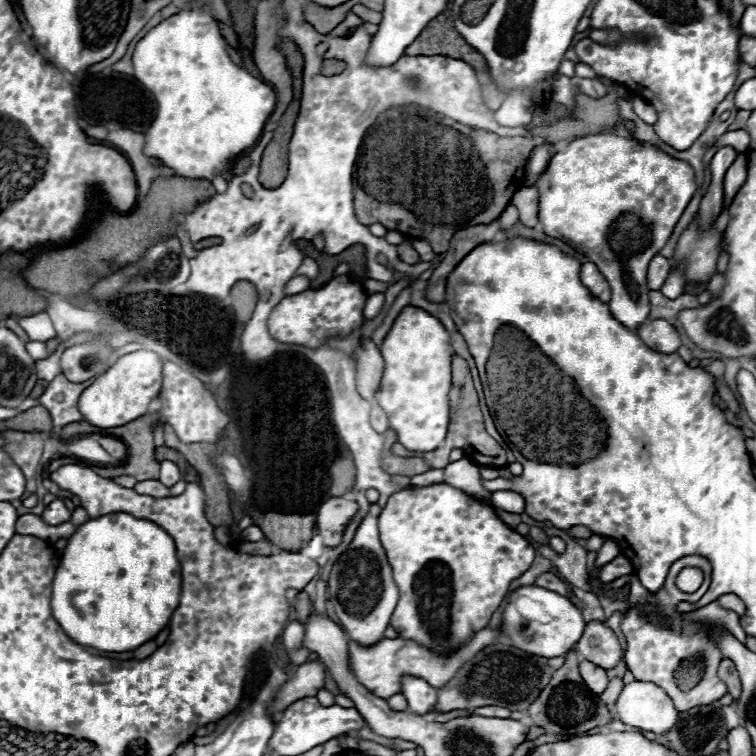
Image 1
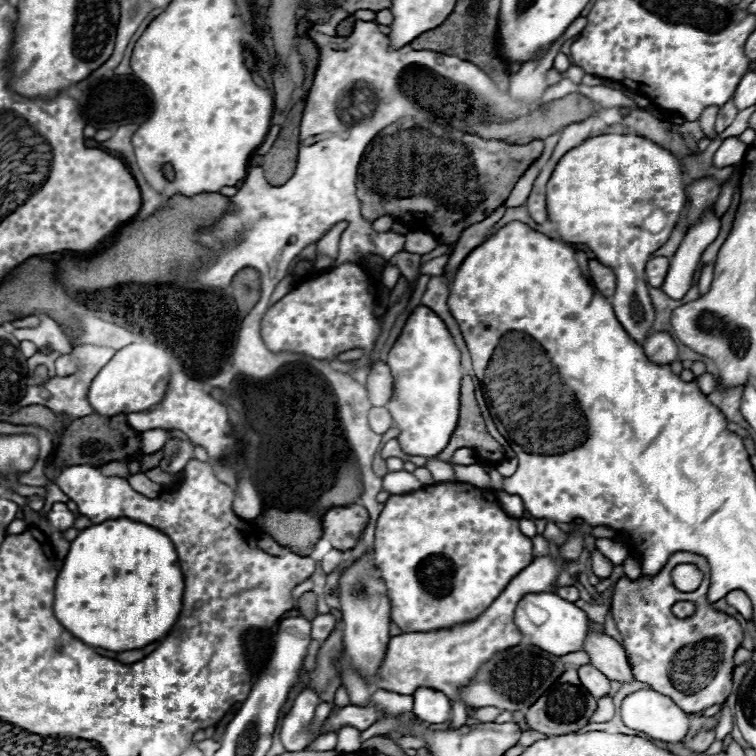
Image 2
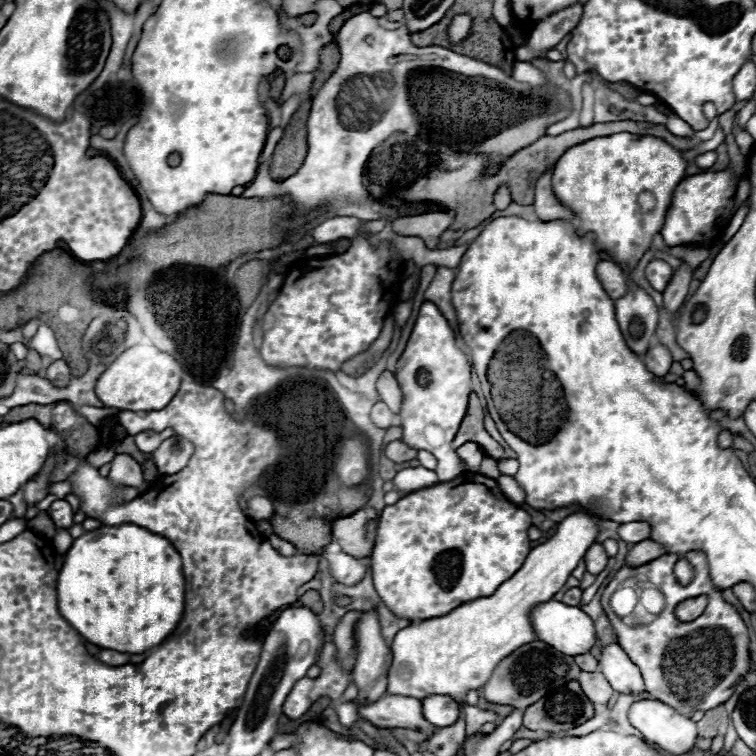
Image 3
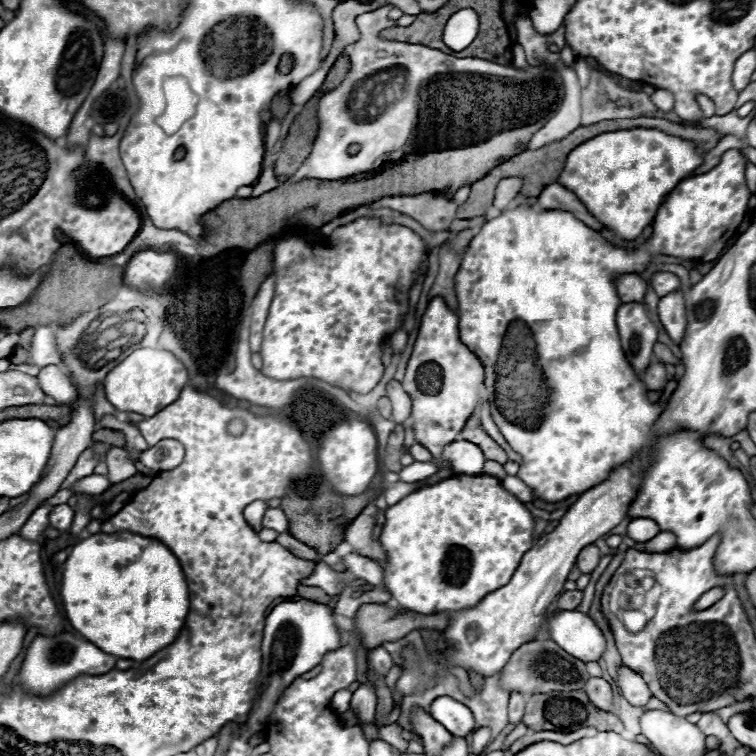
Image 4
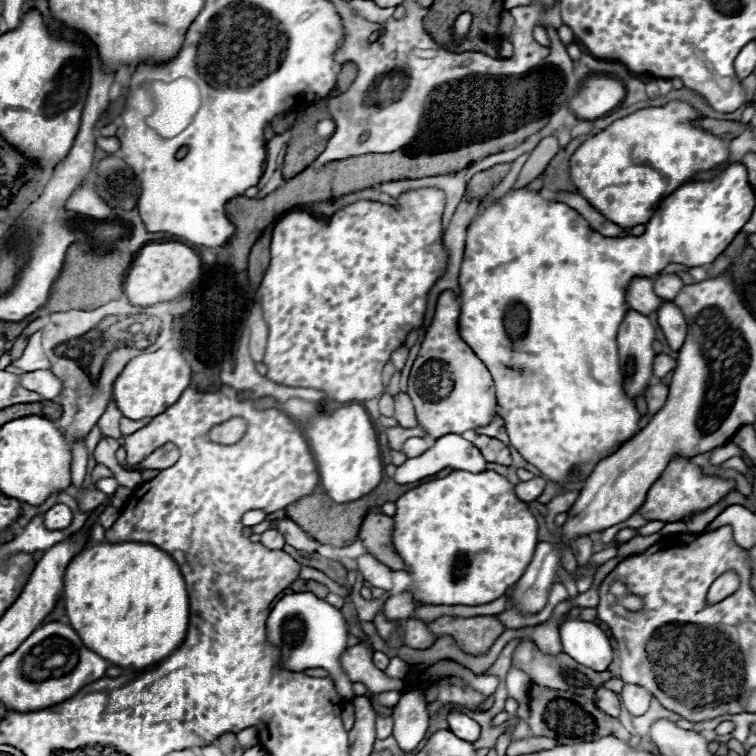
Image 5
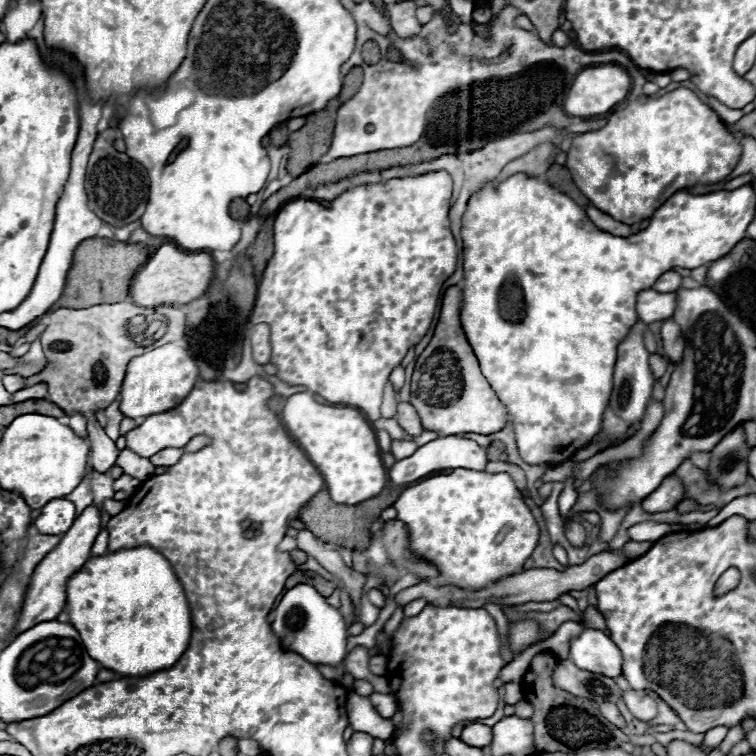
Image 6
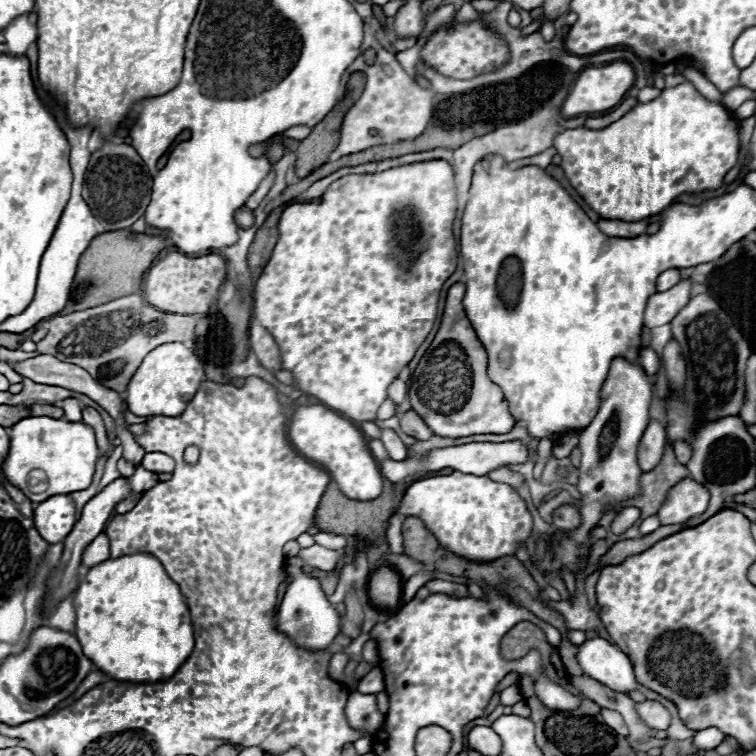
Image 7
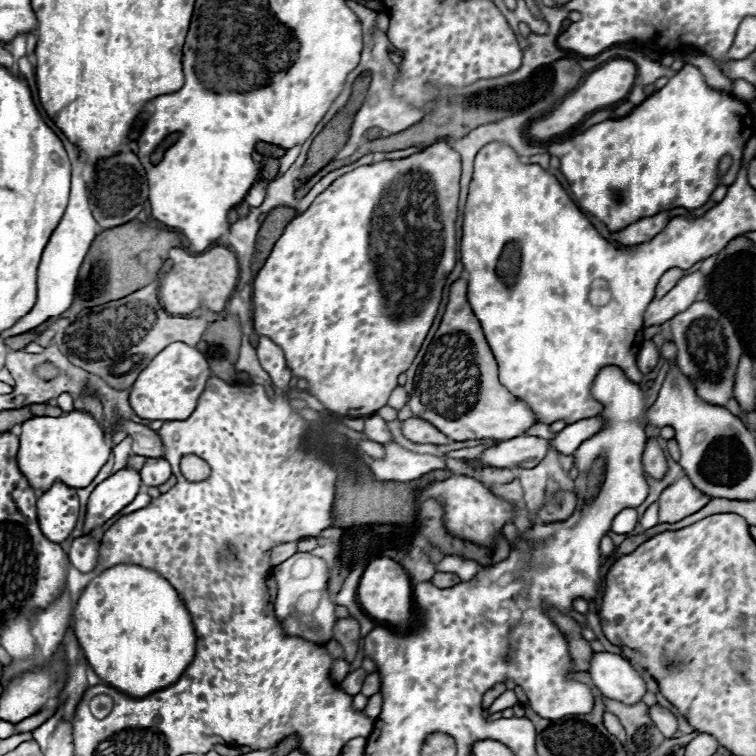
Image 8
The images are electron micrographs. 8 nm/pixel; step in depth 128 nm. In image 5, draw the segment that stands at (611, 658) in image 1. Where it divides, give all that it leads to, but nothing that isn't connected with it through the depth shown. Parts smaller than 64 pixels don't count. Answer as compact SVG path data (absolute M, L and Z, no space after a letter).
M624 684L624 690L622 690L620 696L622 696L622 704L628 708L628 712L632 716L646 714L650 700L652 700L652 694L648 690L634 686L634 684Z

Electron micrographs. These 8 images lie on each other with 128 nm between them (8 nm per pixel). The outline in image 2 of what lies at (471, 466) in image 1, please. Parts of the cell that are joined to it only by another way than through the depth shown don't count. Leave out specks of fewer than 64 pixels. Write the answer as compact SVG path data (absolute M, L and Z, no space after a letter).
M428 458L426 468L432 472L436 482L454 482L456 480L454 472L452 472L452 466L448 462L442 462L438 458Z

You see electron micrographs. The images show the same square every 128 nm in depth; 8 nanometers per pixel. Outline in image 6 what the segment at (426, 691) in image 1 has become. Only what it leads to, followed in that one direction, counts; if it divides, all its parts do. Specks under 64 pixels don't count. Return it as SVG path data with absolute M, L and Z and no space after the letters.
M474 722L474 724L470 724L470 726L466 726L466 728L462 730L460 740L464 740L466 744L472 744L474 748L490 746L490 744L492 744L492 728Z

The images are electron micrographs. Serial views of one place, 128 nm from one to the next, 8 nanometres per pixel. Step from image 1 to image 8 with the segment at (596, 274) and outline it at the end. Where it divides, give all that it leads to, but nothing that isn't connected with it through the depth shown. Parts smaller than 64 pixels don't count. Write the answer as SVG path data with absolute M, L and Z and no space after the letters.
M698 270L688 276L684 276L664 298L652 300L646 314L644 314L644 326L662 324L670 320L672 316L684 312L690 304L696 302L696 294L700 292L707 282L707 277Z

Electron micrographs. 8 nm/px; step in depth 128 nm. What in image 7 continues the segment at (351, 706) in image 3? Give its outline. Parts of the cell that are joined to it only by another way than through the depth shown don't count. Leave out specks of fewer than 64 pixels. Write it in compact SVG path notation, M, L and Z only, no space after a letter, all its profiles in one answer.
M294 556L292 560L286 560L286 572L292 572L292 582L286 588L286 594L278 606L278 632L286 632L298 646L304 646L308 650L326 650L332 640L340 634L340 614L336 612L336 608L328 602L326 594L320 588L320 582L310 576L310 572L306 572L306 568L302 570L302 566L298 564L298 568L294 568L296 562L304 562L302 558Z

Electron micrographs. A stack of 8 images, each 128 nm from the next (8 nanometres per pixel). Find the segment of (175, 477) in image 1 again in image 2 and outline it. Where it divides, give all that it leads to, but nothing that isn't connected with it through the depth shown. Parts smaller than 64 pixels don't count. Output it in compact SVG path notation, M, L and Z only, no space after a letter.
M170 438L162 450L164 450L164 458L160 462L160 468L168 474L176 474L184 470L184 466L194 456L194 446L188 440L180 440L180 438Z

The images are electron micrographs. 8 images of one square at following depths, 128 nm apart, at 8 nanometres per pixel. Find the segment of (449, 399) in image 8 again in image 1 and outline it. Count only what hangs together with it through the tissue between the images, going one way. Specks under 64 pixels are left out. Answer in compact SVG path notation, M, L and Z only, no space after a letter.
M406 306L388 332L380 352L386 368L376 402L384 408L390 426L398 432L398 442L414 452L432 452L440 448L450 422L448 392L452 386L454 354L446 328L426 310Z

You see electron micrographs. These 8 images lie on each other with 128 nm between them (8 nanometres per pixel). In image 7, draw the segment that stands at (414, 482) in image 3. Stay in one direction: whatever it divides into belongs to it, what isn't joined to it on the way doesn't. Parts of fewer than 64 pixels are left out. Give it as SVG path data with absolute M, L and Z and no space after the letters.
M510 440L510 442L498 442L498 444L486 444L486 442L472 442L472 444L462 444L462 446L448 446L448 448L436 448L432 452L428 452L422 460L406 460L406 462L396 462L392 458L386 458L380 462L380 472L384 478L388 478L390 482L400 482L402 478L410 476L412 472L434 472L434 470L442 470L442 468L452 468L452 470L460 470L466 474L474 474L474 476L486 476L488 472L508 466L508 464L524 464L532 458L532 450L528 444L524 444L522 440Z

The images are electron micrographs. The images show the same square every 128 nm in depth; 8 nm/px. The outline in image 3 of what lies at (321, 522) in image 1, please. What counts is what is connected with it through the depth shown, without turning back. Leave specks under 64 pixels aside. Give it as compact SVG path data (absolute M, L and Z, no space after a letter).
M370 506L360 508L352 516L334 520L332 534L342 544L344 552L356 558L364 558L374 548L376 538L376 526L378 526L378 512Z

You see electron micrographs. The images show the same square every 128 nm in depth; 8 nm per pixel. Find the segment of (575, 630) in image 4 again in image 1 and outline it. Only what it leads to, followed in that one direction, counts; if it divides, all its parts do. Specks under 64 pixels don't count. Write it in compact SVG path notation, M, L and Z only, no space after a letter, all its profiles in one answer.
M522 586L512 592L502 614L502 630L508 644L516 644L516 648L524 648L524 652L536 652L538 656L548 658L566 656L580 640L584 626L582 612L566 596L540 586Z

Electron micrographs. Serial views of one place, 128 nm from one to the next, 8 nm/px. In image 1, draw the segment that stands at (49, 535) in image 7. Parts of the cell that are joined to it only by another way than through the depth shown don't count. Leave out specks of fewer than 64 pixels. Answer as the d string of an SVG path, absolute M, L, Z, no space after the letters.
M54 500L42 514L42 520L50 526L58 526L58 524L64 524L70 520L70 510L66 508L66 504L62 500Z

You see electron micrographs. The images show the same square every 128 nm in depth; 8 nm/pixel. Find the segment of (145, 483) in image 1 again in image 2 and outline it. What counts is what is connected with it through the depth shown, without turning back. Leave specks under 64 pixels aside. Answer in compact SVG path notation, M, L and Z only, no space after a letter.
M138 472L138 474L130 474L128 476L128 482L130 486L138 492L138 494L144 494L148 498L156 498L160 494L160 484L152 482L144 472Z

